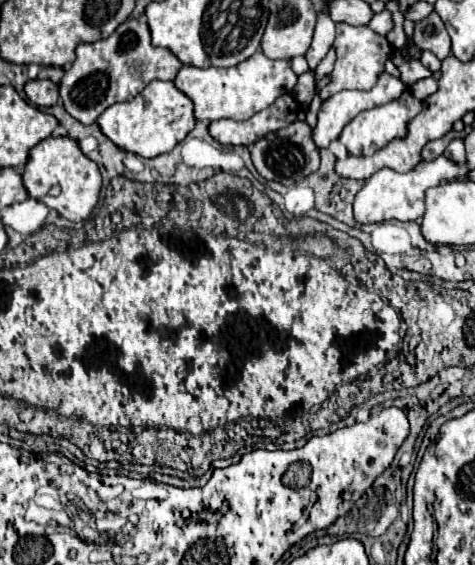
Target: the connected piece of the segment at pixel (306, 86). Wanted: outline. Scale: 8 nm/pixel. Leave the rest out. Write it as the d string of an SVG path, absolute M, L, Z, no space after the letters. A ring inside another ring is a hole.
M303 72L299 76L299 82L295 86L295 98L303 104L303 106L309 106L311 100L315 96L315 78L313 78L313 72Z

